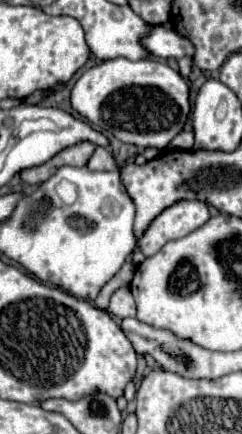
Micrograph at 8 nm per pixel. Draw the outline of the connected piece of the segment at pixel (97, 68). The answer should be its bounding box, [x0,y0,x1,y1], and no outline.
[70,57,190,149]

